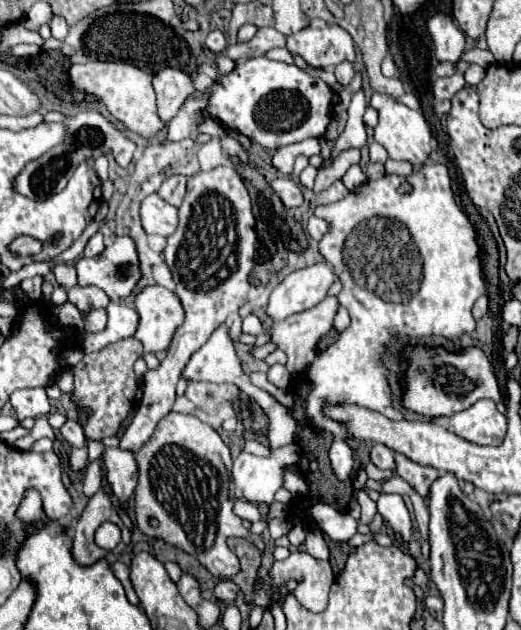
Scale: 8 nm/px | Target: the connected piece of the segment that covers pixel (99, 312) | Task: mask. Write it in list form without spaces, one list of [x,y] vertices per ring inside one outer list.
[[[93,309],[85,315],[85,331],[91,333],[99,333],[103,331],[103,327],[107,327],[107,313],[105,309]]]

